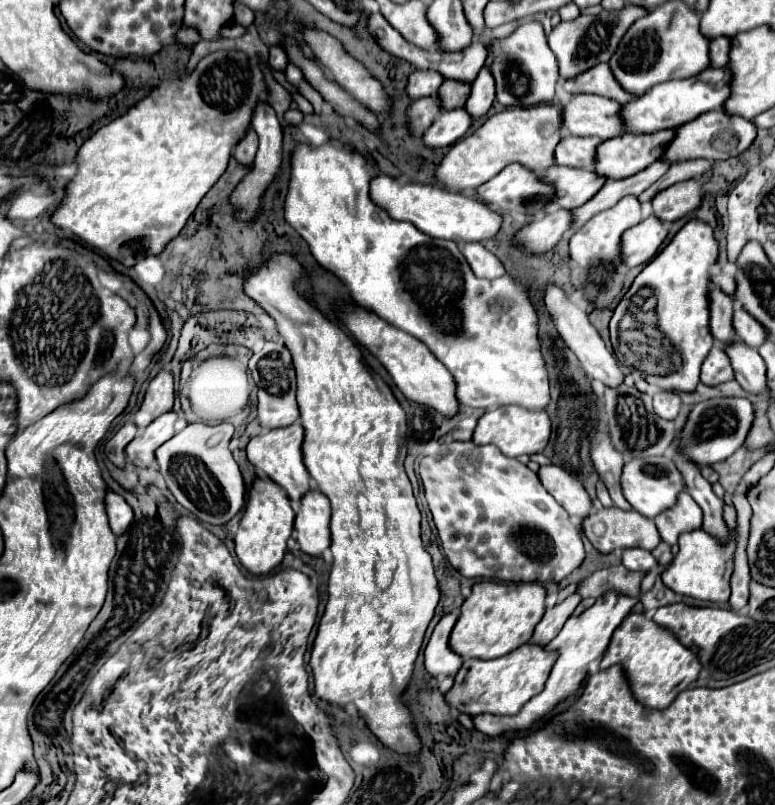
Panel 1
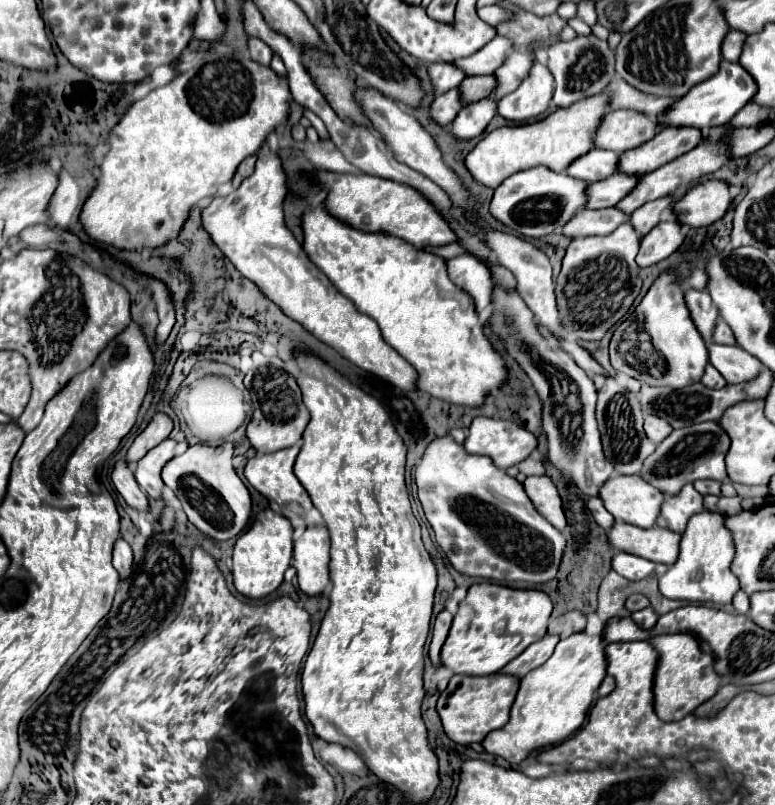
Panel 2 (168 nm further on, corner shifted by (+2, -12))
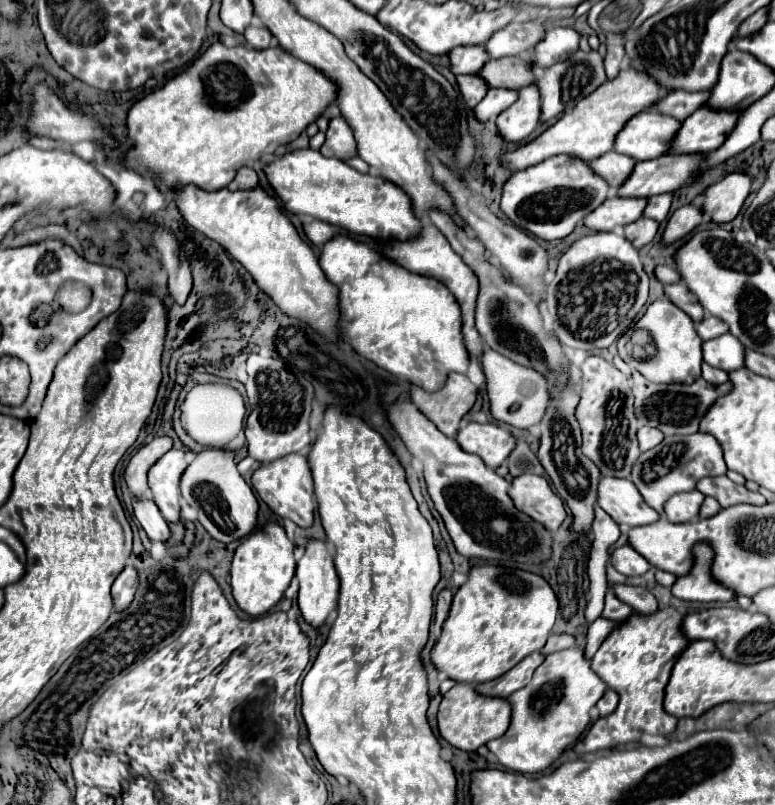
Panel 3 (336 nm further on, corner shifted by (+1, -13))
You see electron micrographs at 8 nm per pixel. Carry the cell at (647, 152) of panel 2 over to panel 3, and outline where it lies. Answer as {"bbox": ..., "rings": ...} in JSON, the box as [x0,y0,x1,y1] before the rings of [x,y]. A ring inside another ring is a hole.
{"bbox":[668,106,736,154],"rings":[[[706,106],[698,108],[690,114],[674,140],[670,142],[668,154],[702,154],[710,152],[710,148],[718,148],[722,144],[722,136],[730,132],[730,124],[734,124],[736,112],[710,112]]]}

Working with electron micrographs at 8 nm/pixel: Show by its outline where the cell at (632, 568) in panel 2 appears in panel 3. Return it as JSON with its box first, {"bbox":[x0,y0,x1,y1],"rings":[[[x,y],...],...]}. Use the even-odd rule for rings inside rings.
{"bbox":[610,544,650,576],"rings":[[[628,544],[622,548],[616,548],[610,562],[624,576],[642,576],[644,572],[650,570],[650,564]]]}

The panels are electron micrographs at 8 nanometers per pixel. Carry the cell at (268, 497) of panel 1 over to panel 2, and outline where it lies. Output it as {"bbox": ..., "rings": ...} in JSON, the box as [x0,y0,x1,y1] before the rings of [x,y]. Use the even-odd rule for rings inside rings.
{"bbox":[233,509,293,599],"rings":[[[271,509],[261,511],[245,535],[239,535],[233,547],[233,585],[235,589],[249,599],[263,599],[273,593],[281,583],[283,575],[291,565],[293,555],[293,527],[283,517]]]}

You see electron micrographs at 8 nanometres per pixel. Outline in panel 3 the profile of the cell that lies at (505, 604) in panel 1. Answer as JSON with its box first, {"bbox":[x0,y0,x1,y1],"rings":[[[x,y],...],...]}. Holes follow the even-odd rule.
{"bbox":[432,566,558,684],"rings":[[[476,566],[468,582],[456,590],[432,662],[448,678],[462,684],[490,682],[530,652],[542,650],[558,614],[558,600],[548,582],[536,574],[502,566]]]}

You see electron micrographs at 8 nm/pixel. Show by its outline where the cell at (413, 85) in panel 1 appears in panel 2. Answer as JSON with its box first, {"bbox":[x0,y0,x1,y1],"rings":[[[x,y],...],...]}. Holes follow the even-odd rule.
{"bbox":[429,63,465,93],"rings":[[[433,63],[429,67],[429,75],[439,93],[459,87],[461,81],[465,79],[465,73],[457,71],[457,67],[453,67],[453,63]]]}

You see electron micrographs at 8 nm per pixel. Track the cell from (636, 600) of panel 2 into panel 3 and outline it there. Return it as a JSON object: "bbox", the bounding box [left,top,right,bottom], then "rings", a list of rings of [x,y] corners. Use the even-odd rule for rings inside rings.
{"bbox":[602,592,634,622],"rings":[[[606,592],[606,606],[602,616],[610,618],[610,620],[618,620],[624,622],[626,618],[630,618],[634,614],[634,608],[630,608],[628,604],[624,604],[622,600],[618,600],[618,596],[614,592]]]}

